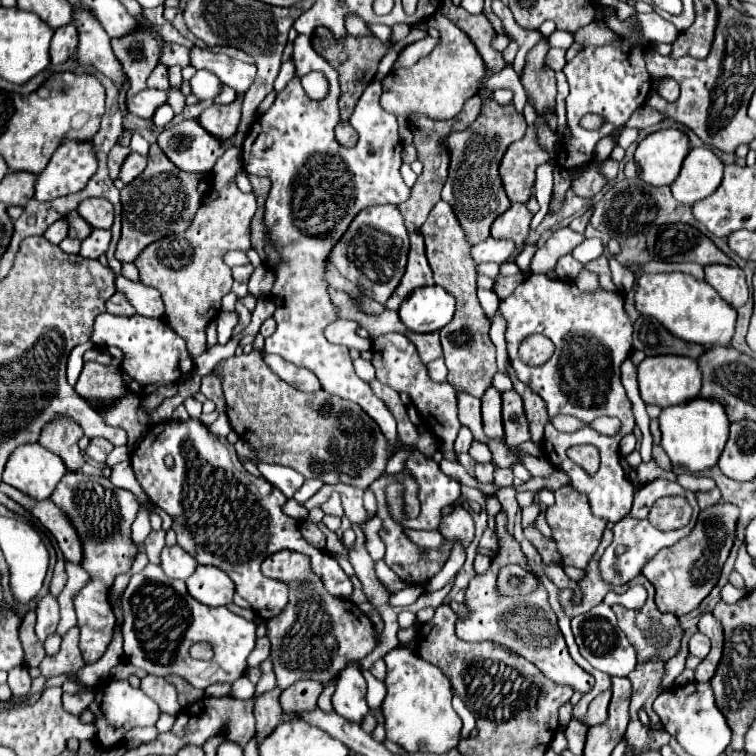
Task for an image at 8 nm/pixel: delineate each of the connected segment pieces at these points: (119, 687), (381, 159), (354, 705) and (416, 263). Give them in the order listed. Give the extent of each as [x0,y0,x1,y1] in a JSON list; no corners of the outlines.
[[90,680,160,748],[242,34,410,444],[332,662,368,722],[384,232,432,310]]

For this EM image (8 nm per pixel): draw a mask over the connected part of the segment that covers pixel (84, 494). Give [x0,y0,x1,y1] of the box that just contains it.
[50,472,140,664]

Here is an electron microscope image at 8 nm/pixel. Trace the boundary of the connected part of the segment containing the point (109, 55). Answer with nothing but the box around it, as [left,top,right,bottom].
[72,6,130,90]

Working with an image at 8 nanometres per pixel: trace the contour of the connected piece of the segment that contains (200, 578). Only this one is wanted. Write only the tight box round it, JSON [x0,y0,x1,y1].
[186,566,234,606]

